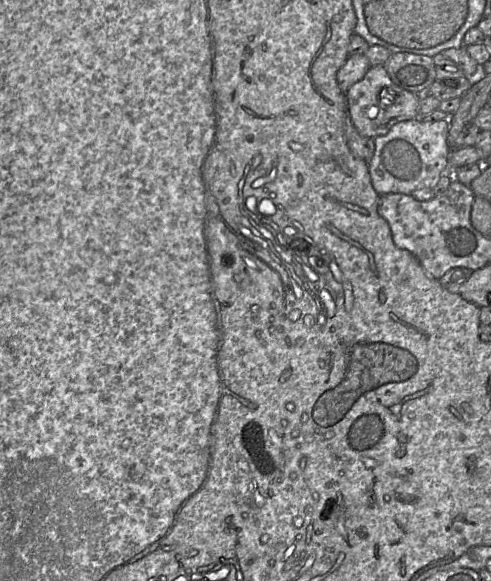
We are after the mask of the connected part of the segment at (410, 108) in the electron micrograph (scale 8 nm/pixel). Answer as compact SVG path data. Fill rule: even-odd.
M383 65L371 66L367 71L367 73L365 74L365 76L348 89L345 96L346 96L346 102L348 108L348 116L351 118L351 121L355 126L355 128L357 129L357 131L362 136L365 137L375 138L378 136L386 135L395 124L402 121L420 118L419 102L421 95L412 93L396 85L390 78L389 74L387 73ZM385 87L392 88L396 93L395 103L390 106L385 106L380 103L379 93Z

